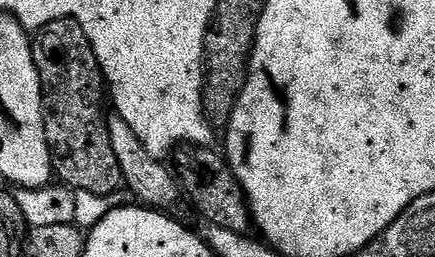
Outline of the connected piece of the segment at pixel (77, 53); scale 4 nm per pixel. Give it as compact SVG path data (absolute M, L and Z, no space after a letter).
M55 20L46 26L35 29L32 40L34 63L40 75L42 98L44 99L44 129L46 142L50 146L52 170L57 181L69 184L76 192L86 194L114 194L121 191L124 175L118 166L118 158L114 158L114 150L110 147L109 117L104 116L106 108L106 85L100 63L76 20Z

